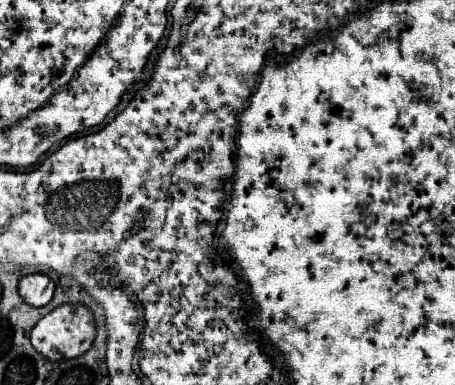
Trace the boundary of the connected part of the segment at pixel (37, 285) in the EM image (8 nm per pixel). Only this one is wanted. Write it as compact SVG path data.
M27 275L19 283L19 295L21 299L31 307L43 307L53 297L55 283L47 275Z

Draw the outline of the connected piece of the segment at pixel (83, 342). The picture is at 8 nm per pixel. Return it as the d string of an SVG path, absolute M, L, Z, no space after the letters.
M61 305L49 315L45 315L31 331L31 345L37 353L41 353L47 361L65 361L83 355L95 339L95 321L91 311L83 305Z

